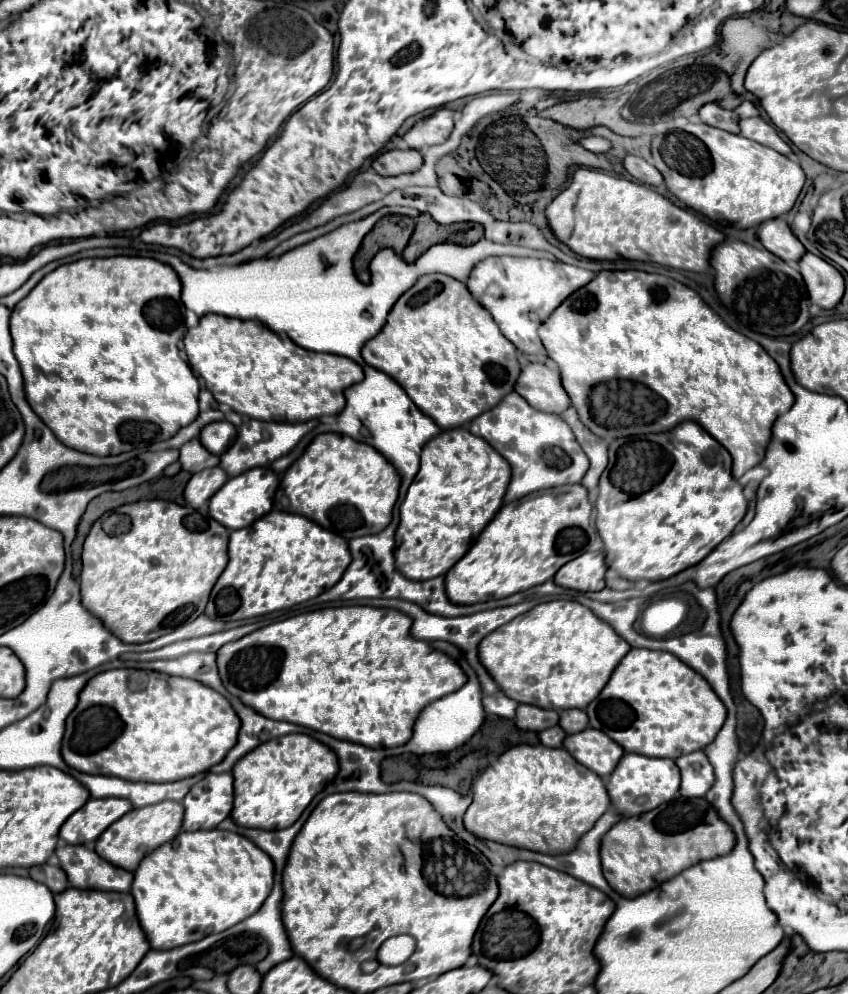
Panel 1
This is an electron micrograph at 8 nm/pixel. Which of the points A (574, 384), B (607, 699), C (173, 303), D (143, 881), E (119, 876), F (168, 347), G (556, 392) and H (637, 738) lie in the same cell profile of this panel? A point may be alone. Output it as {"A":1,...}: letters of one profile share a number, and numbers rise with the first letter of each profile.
{"A":1,"B":2,"C":3,"D":4,"E":5,"F":3,"G":6,"H":2}

